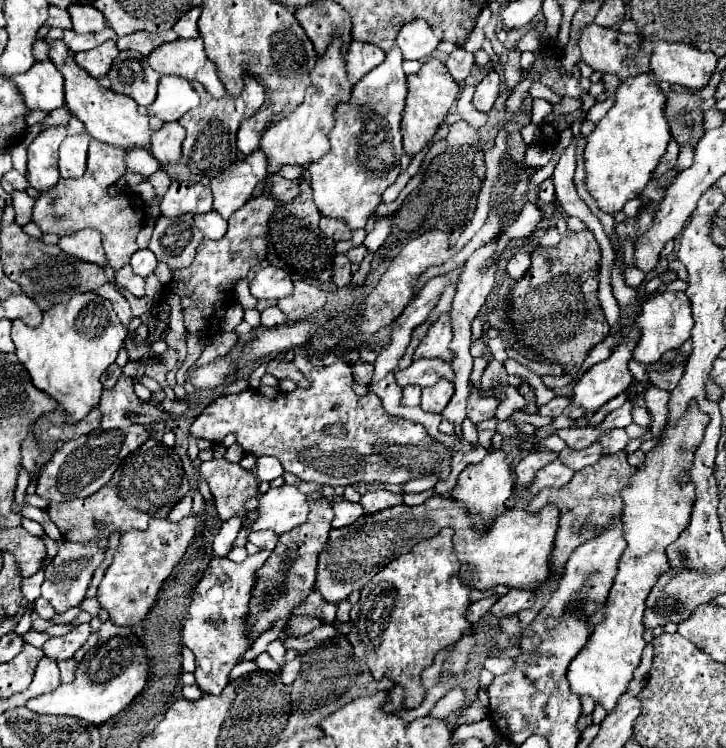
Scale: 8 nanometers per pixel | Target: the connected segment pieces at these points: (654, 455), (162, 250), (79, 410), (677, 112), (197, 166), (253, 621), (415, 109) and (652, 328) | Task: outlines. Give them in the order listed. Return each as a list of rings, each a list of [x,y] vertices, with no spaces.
[[[694,404],[684,414],[676,426],[666,426],[662,440],[646,454],[646,462],[632,476],[632,484],[624,488],[624,538],[628,542],[620,562],[618,574],[610,588],[606,618],[600,622],[580,654],[570,662],[568,682],[576,696],[590,696],[606,712],[616,708],[618,698],[628,690],[634,670],[640,664],[642,650],[646,646],[644,634],[644,602],[656,584],[658,576],[670,568],[666,548],[672,544],[680,532],[688,526],[694,488],[678,486],[676,476],[690,468],[692,452],[704,436],[704,426],[708,416],[702,414]]]
[[[186,214],[180,218],[158,218],[148,248],[156,254],[158,262],[168,264],[170,270],[180,270],[180,268],[188,268],[192,264],[196,248],[200,242],[202,242],[202,232],[194,226],[192,216]]]
[[[78,292],[68,304],[54,304],[44,312],[44,320],[36,328],[26,326],[22,320],[12,320],[12,340],[18,360],[28,370],[36,388],[62,404],[70,414],[68,422],[82,420],[100,402],[100,376],[116,360],[126,334],[128,330],[110,302],[96,292]]]
[[[668,92],[668,104],[666,104],[666,118],[672,130],[672,136],[678,144],[684,142],[698,142],[704,136],[702,120],[704,114],[698,110],[700,98],[690,94],[672,94]]]
[[[244,74],[244,88],[240,96],[226,94],[224,98],[214,98],[198,82],[192,82],[192,88],[198,92],[200,104],[180,120],[180,124],[186,128],[186,138],[182,142],[182,158],[192,172],[214,178],[236,162],[236,130],[240,126],[240,120],[252,116],[262,106],[264,88],[258,84],[256,78],[252,78],[252,74]]]
[[[322,498],[312,500],[310,504],[310,516],[304,524],[292,528],[292,532],[286,532],[278,538],[278,544],[272,552],[272,556],[266,560],[266,564],[256,572],[256,584],[252,588],[252,600],[248,604],[248,628],[250,628],[250,640],[256,640],[262,632],[270,630],[276,620],[288,618],[298,604],[302,604],[308,594],[314,590],[316,582],[316,564],[318,554],[322,552],[328,532],[332,530],[332,506],[326,504]]]
[[[424,62],[418,74],[408,76],[408,96],[406,96],[406,108],[402,114],[402,138],[404,138],[404,152],[408,156],[416,156],[436,134],[440,122],[446,118],[450,106],[454,104],[458,96],[458,84],[450,76],[448,68],[440,62]]]
[[[658,292],[642,302],[642,312],[636,316],[632,326],[640,332],[636,340],[636,348],[632,356],[640,364],[656,364],[666,350],[682,346],[690,338],[692,330],[692,308],[688,304],[688,296],[684,292]]]

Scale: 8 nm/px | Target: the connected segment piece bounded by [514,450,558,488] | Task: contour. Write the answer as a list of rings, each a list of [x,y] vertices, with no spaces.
[[[544,450],[544,452],[530,452],[530,454],[528,454],[526,458],[522,458],[520,464],[514,468],[516,484],[518,484],[520,488],[528,488],[528,486],[532,484],[534,476],[536,476],[536,472],[538,472],[542,466],[550,464],[552,460],[556,460],[556,458],[558,458],[558,454],[556,454],[556,452],[548,452],[548,450]]]

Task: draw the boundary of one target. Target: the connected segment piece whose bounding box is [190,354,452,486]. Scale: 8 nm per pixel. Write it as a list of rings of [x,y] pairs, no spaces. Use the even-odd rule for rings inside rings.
[[[300,354],[294,356],[294,364],[306,376],[306,380],[310,380],[308,388],[278,392],[274,398],[266,398],[252,388],[240,394],[222,396],[204,408],[204,412],[194,420],[190,434],[194,438],[210,440],[212,444],[222,442],[222,436],[226,434],[236,434],[236,440],[244,448],[244,452],[278,458],[284,472],[294,474],[302,482],[350,486],[358,482],[380,480],[390,484],[406,484],[408,480],[422,476],[436,476],[438,480],[446,480],[450,476],[452,452],[442,442],[428,436],[422,424],[390,416],[380,406],[380,398],[376,394],[368,392],[366,396],[356,396],[352,390],[354,376],[350,364],[336,362],[330,366],[314,366],[306,356]]]

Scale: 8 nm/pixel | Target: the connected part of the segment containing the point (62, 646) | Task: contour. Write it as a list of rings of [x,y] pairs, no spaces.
[[[80,624],[76,626],[70,634],[66,636],[60,636],[60,638],[52,638],[44,644],[44,654],[52,660],[66,660],[66,658],[72,658],[74,652],[78,648],[82,648],[82,644],[88,640],[90,636],[90,624]]]

